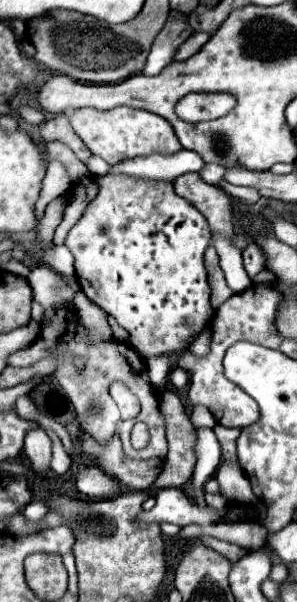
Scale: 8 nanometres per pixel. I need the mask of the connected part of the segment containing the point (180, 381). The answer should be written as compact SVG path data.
M174 368L174 370L170 372L170 384L172 384L176 390L184 388L184 386L188 384L188 372L182 370L182 368Z

